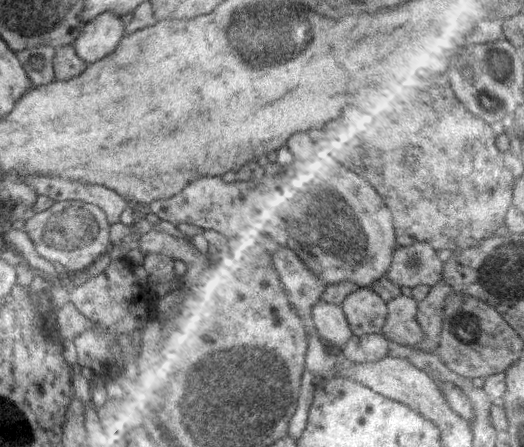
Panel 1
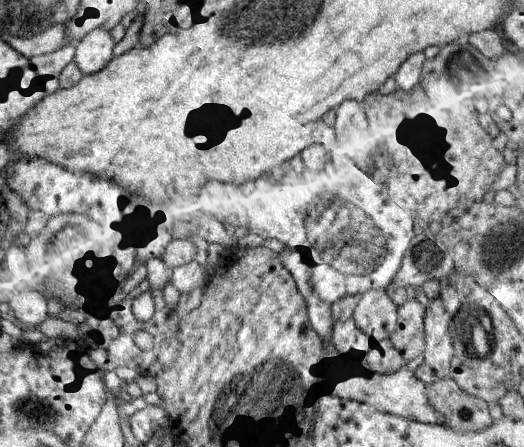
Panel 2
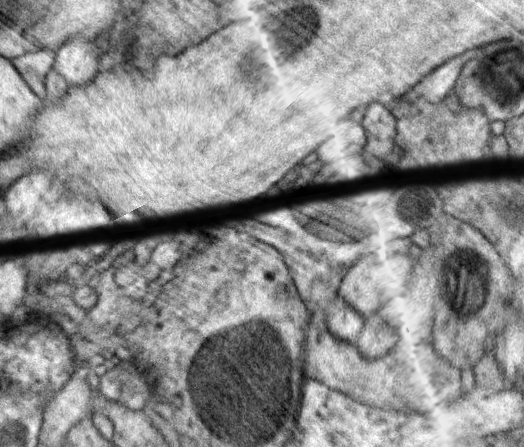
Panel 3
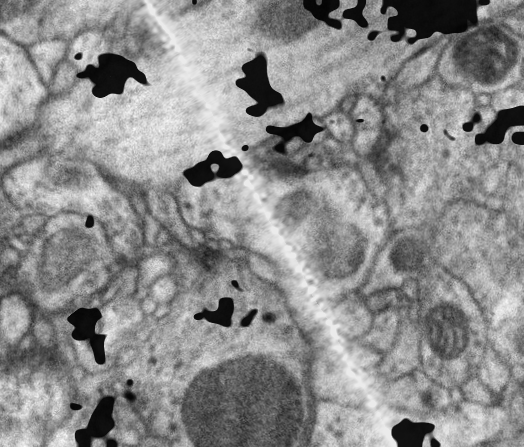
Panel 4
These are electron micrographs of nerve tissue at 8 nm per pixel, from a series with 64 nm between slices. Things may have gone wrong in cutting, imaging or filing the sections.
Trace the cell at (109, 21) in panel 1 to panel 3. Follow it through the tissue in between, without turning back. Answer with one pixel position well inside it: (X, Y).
(77, 64)

